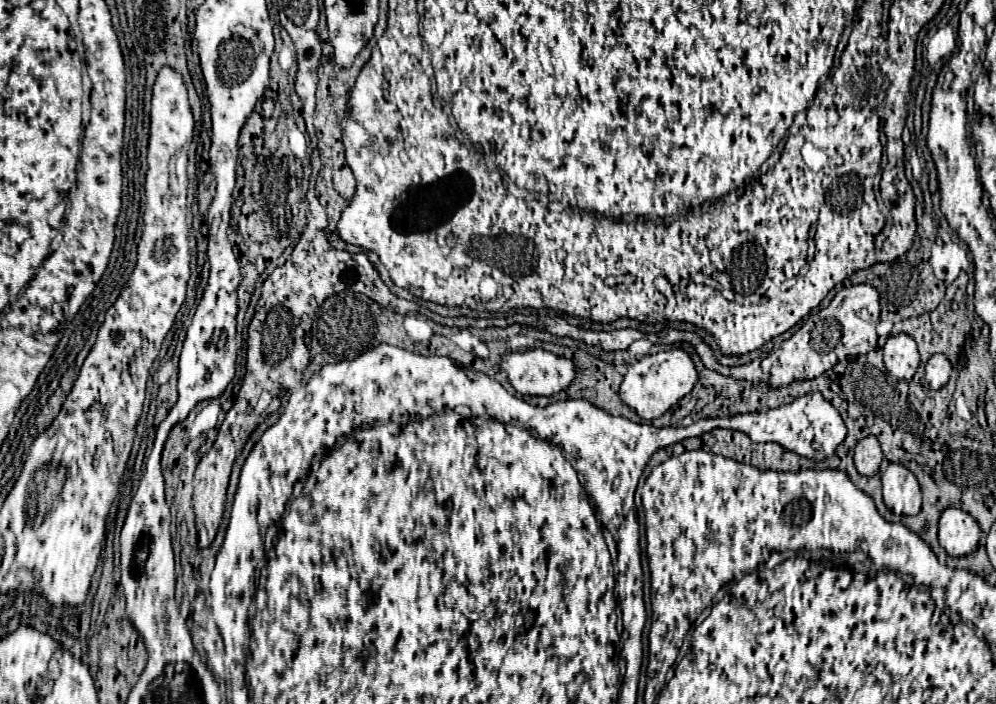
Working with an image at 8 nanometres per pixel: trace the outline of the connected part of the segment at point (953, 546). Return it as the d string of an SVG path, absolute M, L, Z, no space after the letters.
M948 507L942 511L938 521L938 541L948 555L968 555L978 547L980 527L972 515L962 509Z

